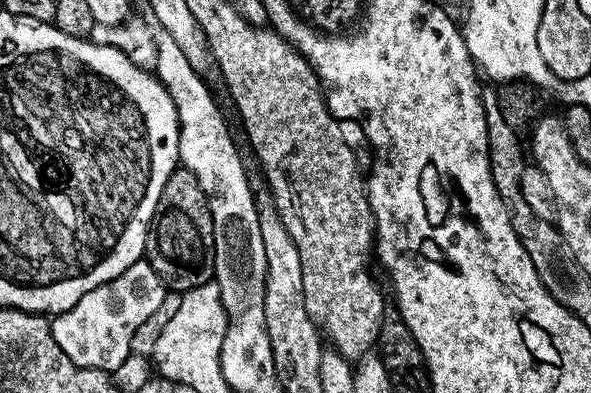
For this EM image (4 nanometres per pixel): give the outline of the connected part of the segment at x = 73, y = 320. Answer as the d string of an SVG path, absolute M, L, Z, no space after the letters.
M142 258L130 270L118 274L110 282L90 290L70 310L59 313L51 321L54 342L62 346L62 354L83 368L97 368L109 374L115 373L132 350L134 330L162 306L166 294L160 276L149 266L147 259Z

